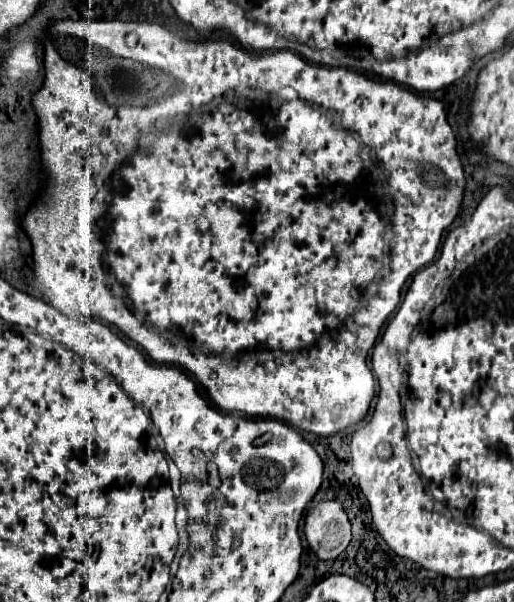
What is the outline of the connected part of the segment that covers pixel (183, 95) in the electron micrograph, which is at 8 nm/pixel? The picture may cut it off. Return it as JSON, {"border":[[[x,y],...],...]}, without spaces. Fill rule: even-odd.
{"border":[[[81,19],[81,21],[57,21],[53,27],[51,27],[51,39],[49,41],[45,41],[45,81],[43,81],[43,87],[35,93],[35,97],[33,97],[33,109],[35,109],[35,113],[37,113],[37,119],[39,119],[39,129],[37,129],[37,145],[39,145],[39,151],[41,151],[41,165],[43,165],[43,171],[45,171],[45,175],[47,175],[47,183],[45,183],[45,189],[43,189],[43,193],[41,193],[41,197],[35,201],[35,205],[23,215],[23,221],[21,221],[21,227],[23,227],[23,231],[27,233],[27,237],[29,237],[29,241],[31,241],[31,247],[33,247],[33,275],[35,275],[35,281],[43,287],[43,289],[47,289],[47,293],[49,295],[53,295],[55,297],[55,307],[59,307],[59,309],[71,309],[73,313],[77,313],[77,315],[81,315],[81,317],[87,317],[87,319],[101,319],[101,321],[107,321],[107,323],[111,323],[111,325],[119,325],[119,329],[127,335],[127,337],[131,337],[133,341],[137,341],[139,345],[143,345],[143,349],[147,349],[147,353],[149,353],[149,357],[153,359],[153,361],[157,361],[157,363],[175,363],[175,365],[179,365],[179,367],[183,367],[185,371],[189,371],[205,389],[207,389],[207,395],[211,402],[222,412],[227,411],[231,412],[241,412],[249,417],[271,417],[271,419],[277,419],[277,421],[281,421],[281,423],[289,423],[289,425],[293,425],[295,429],[301,429],[301,431],[309,431],[309,433],[315,433],[315,435],[321,435],[321,437],[331,437],[331,435],[335,435],[335,433],[339,433],[339,431],[343,431],[343,429],[347,429],[349,425],[355,425],[355,423],[359,423],[359,421],[363,421],[365,419],[365,415],[367,415],[367,411],[369,411],[369,405],[371,405],[371,399],[373,399],[373,395],[375,395],[375,379],[373,379],[373,373],[369,371],[369,367],[367,367],[367,353],[369,353],[369,349],[373,347],[373,343],[375,343],[375,339],[377,339],[377,335],[379,335],[379,329],[383,327],[383,323],[387,321],[387,317],[395,311],[395,307],[399,305],[399,301],[401,301],[401,289],[403,289],[403,285],[405,285],[405,281],[417,271],[417,269],[421,269],[421,267],[425,267],[427,263],[431,263],[433,261],[433,257],[435,257],[435,253],[437,253],[437,247],[439,247],[439,243],[441,243],[441,235],[443,235],[443,231],[457,219],[457,215],[459,215],[459,209],[461,209],[461,203],[463,203],[463,193],[465,193],[465,171],[463,171],[463,165],[461,165],[461,159],[459,159],[459,153],[457,153],[457,141],[455,141],[455,135],[453,135],[453,129],[449,127],[449,123],[447,123],[447,115],[445,115],[445,107],[443,107],[443,103],[441,101],[437,101],[437,99],[431,99],[431,97],[419,97],[417,93],[413,93],[413,91],[409,91],[409,89],[403,89],[403,87],[399,87],[397,83],[393,83],[393,81],[379,81],[379,79],[367,79],[363,73],[357,73],[357,71],[351,71],[351,69],[345,69],[345,67],[321,67],[321,65],[313,65],[313,63],[309,63],[309,61],[305,61],[305,59],[301,59],[299,55],[295,55],[295,53],[291,53],[291,51],[277,51],[277,53],[265,53],[265,55],[257,55],[257,53],[249,53],[249,51],[243,51],[243,49],[237,49],[231,41],[227,41],[227,39],[221,39],[221,37],[211,37],[211,39],[195,39],[195,41],[191,41],[191,39],[183,39],[183,37],[179,37],[179,35],[175,35],[171,29],[167,29],[165,25],[159,25],[159,23],[153,23],[153,21],[141,21],[141,23],[137,23],[137,21],[121,21],[119,19],[111,19],[111,20],[89,20],[89,19]],[[77,41],[85,41],[85,43],[89,43],[89,45],[93,45],[93,47],[97,47],[97,49],[105,49],[105,51],[109,51],[109,53],[113,53],[113,57],[111,55],[105,55],[105,67],[103,67],[103,73],[99,75],[99,97],[95,95],[95,91],[93,91],[93,85],[91,85],[91,79],[89,79],[89,75],[87,75],[87,71],[83,71],[79,65],[75,65],[73,61],[69,61],[69,57],[67,55],[73,55],[73,53],[77,53]],[[163,81],[165,81],[165,85],[167,85],[167,95],[161,91],[163,87]],[[283,87],[293,87],[297,93],[299,93],[299,97],[303,99],[295,99],[295,101],[281,101],[281,105],[279,103],[273,103],[273,99],[277,97],[273,91],[277,91],[277,89],[283,89]],[[235,89],[261,89],[261,91],[271,91],[271,93],[261,93],[261,91],[247,91],[243,97],[247,97],[249,95],[249,103],[251,103],[251,107],[245,107],[245,111],[243,113],[247,113],[243,119],[235,119],[233,117],[233,125],[231,125],[231,119],[229,119],[229,101],[223,101],[223,103],[217,103],[217,105],[205,105],[205,103],[209,103],[215,95],[223,95],[225,91],[235,91]],[[265,105],[269,107],[269,105],[273,105],[273,107],[279,107],[279,109],[267,109],[267,113],[269,113],[269,123],[267,123],[267,127],[265,127],[265,123],[263,123],[263,119],[261,117],[257,117],[259,113],[263,113],[261,109],[265,109]],[[327,109],[337,109],[339,113],[341,113],[341,121],[337,121]],[[349,129],[353,129],[353,131],[357,131],[359,133],[359,137],[363,139],[363,143],[361,143],[361,139],[355,139],[351,133],[353,131],[349,131]],[[111,178],[111,185],[113,183],[119,183],[119,185],[115,185],[115,189],[113,189],[113,194],[107,185],[108,180]],[[107,213],[107,217],[105,217],[105,231],[102,229],[97,221],[97,219],[102,218]],[[391,220],[393,224],[393,232],[397,233],[397,239],[395,239],[395,244],[393,244],[391,248],[391,275],[385,279],[385,283],[379,287],[379,295],[375,295],[371,301],[369,301],[369,305],[365,307],[365,309],[361,309],[361,305],[365,305],[365,299],[367,299],[367,287],[369,287],[369,283],[375,279],[375,275],[377,273],[381,273],[381,269],[383,269],[383,257],[385,257],[385,253],[387,253],[387,249],[389,249],[389,243],[387,243],[387,239],[385,239],[385,231],[387,231],[387,227],[391,227]],[[110,273],[113,273],[113,277],[121,283],[121,285],[125,285],[127,287],[127,297],[129,297],[129,301],[131,301],[131,307],[133,307],[133,311],[129,308],[125,303],[123,303],[122,298],[115,298],[111,295],[111,291],[107,289],[107,285],[105,285],[105,277],[108,277]],[[135,315],[143,321],[143,323],[147,323],[149,327],[153,327],[153,329],[157,329],[161,335],[171,335],[171,333],[181,333],[181,335],[187,335],[189,337],[189,341],[191,341],[191,347],[187,347],[187,345],[179,345],[179,347],[175,347],[175,345],[171,345],[167,339],[163,339],[157,331],[151,331],[147,325],[141,325],[141,323],[137,323],[137,319],[135,319]],[[271,351],[281,351],[283,353],[283,357],[277,357],[277,359],[273,359],[273,361],[267,361],[267,363],[259,363],[259,357],[263,355],[263,353],[271,353]]]}

